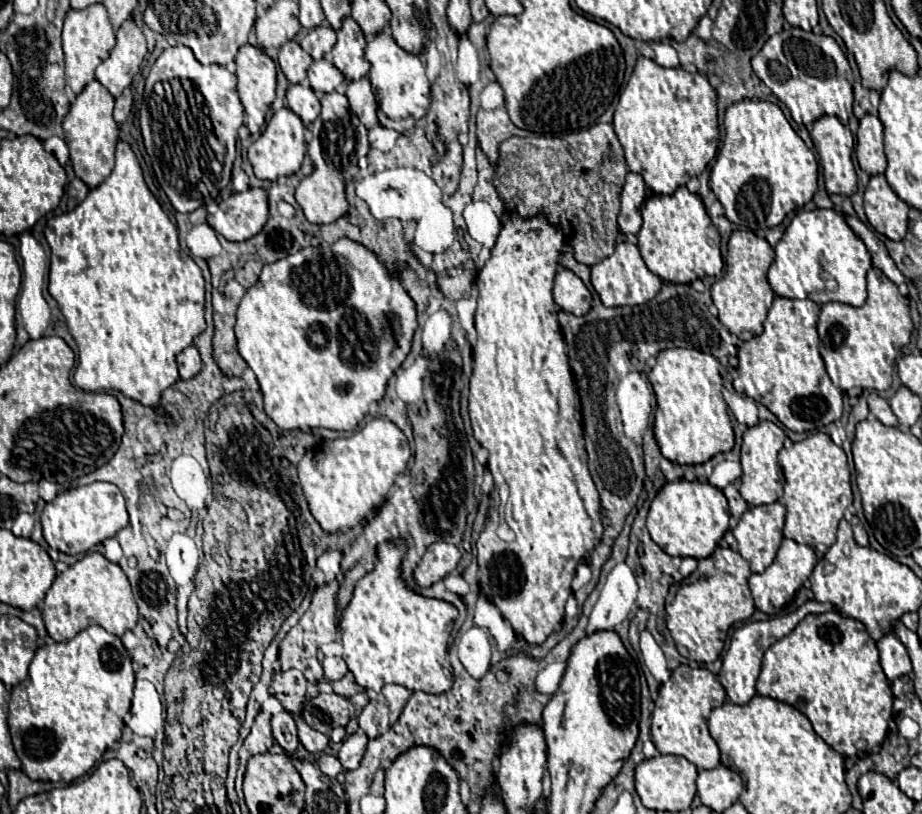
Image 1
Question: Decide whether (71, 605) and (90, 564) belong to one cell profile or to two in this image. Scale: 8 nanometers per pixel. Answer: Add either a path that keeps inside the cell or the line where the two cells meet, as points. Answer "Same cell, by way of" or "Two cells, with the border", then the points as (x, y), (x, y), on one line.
Same cell, by way of (81, 585)

